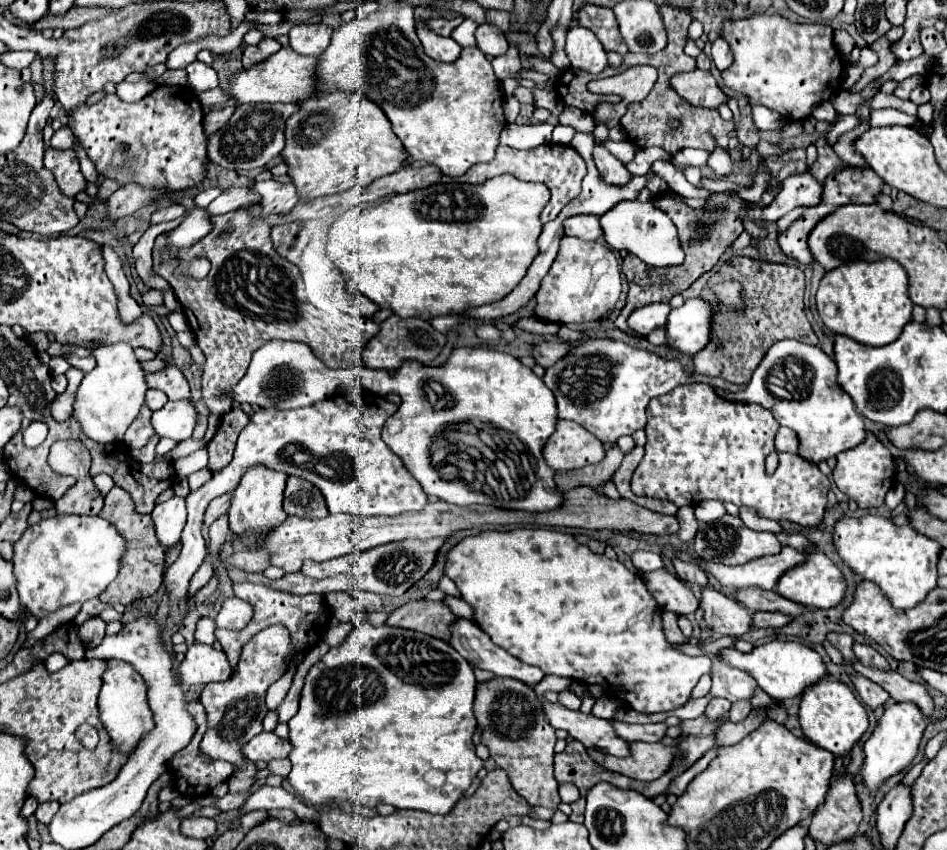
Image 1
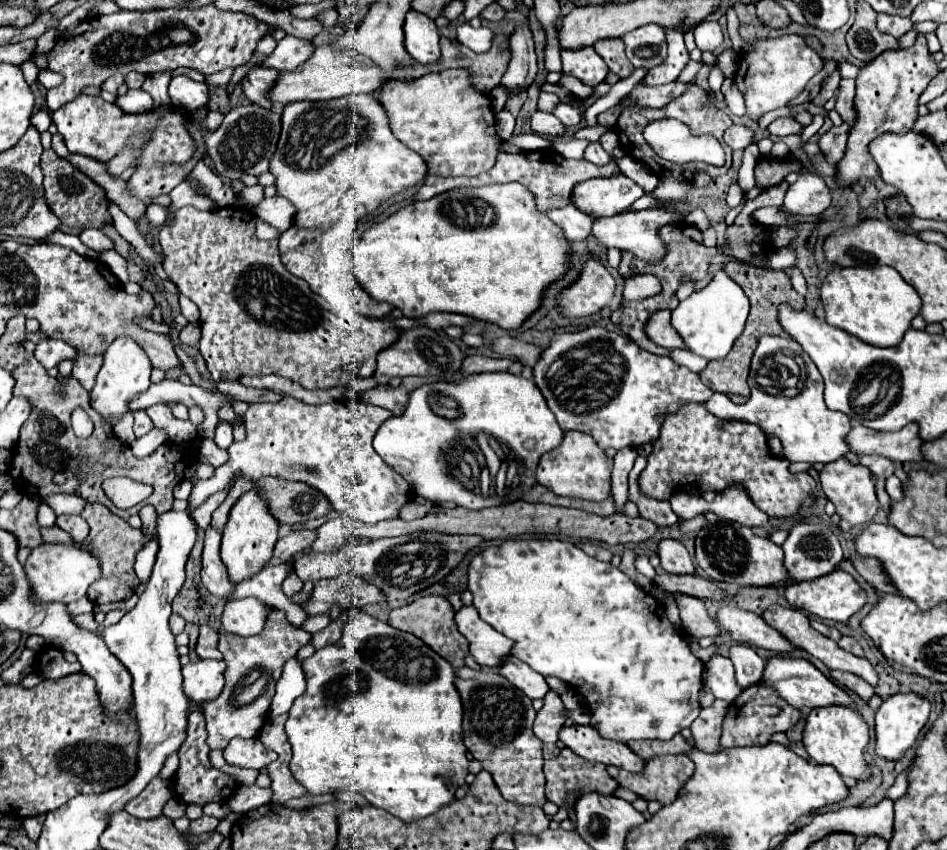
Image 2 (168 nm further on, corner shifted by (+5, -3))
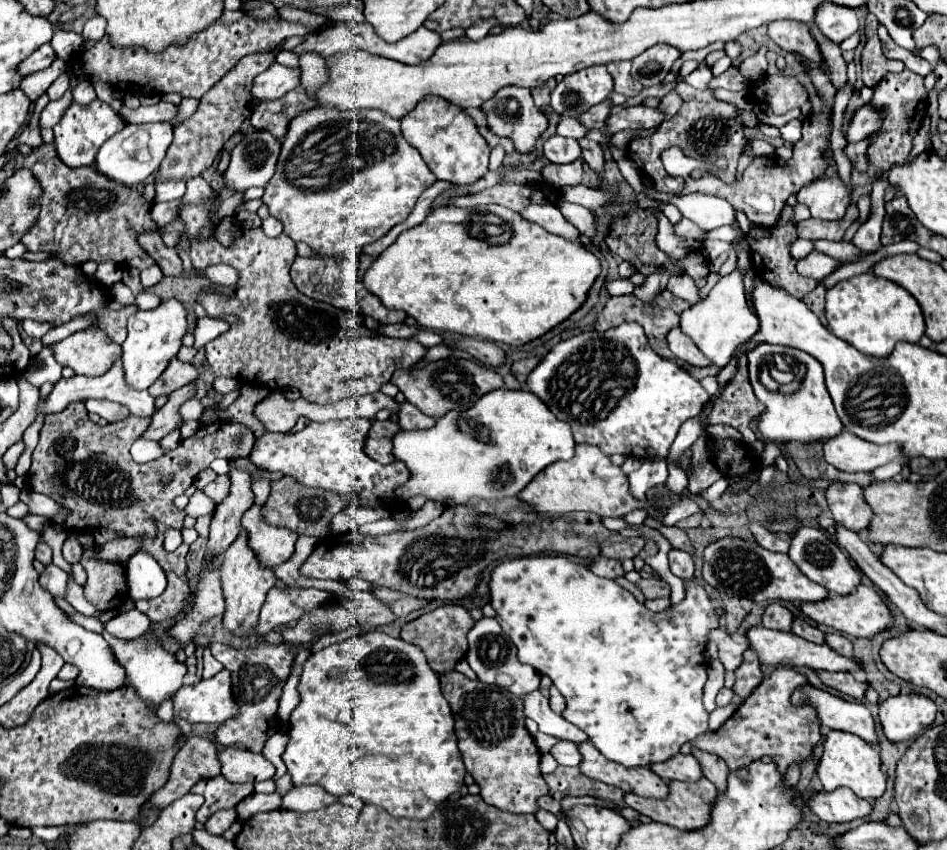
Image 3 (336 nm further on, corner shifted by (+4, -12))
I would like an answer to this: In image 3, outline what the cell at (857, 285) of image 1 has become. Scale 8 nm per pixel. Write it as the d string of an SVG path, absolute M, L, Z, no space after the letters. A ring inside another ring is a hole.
M873 273L845 279L829 289L825 315L829 321L829 329L839 339L847 341L867 355L877 357L887 357L897 341L919 343L925 333L925 321L917 299L897 283Z

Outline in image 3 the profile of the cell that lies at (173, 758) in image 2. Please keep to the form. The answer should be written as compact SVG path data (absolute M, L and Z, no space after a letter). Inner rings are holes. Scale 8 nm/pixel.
M223 669L211 679L201 679L197 685L181 687L173 695L175 717L189 723L221 725L239 715L239 707L231 695L231 677Z

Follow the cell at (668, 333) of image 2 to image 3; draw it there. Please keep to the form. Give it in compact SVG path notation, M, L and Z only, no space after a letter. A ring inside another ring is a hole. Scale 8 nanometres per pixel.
M673 329L673 331L667 335L667 341L669 341L671 351L673 351L679 359L687 361L689 365L693 365L693 367L707 367L707 365L711 365L711 361L697 349L697 345L693 343L693 339L687 337L681 329Z

